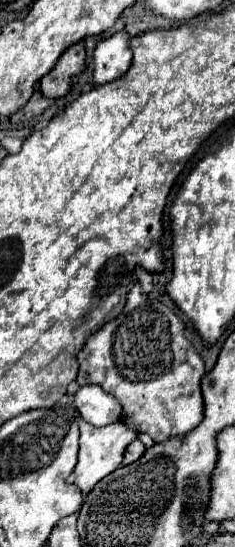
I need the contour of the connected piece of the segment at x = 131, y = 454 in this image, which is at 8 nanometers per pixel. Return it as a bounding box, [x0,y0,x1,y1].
[122,439,144,465]

